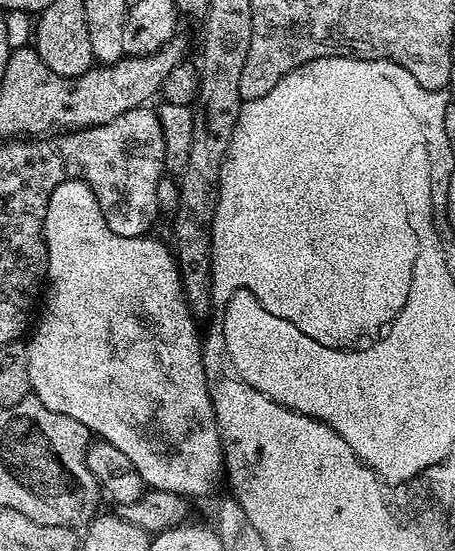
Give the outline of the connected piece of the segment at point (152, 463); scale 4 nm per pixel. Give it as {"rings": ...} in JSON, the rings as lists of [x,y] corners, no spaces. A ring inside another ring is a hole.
{"rings":[[[69,177],[51,189],[50,200],[44,210],[44,238],[46,241],[46,265],[48,272],[48,294],[44,299],[46,312],[42,320],[33,328],[30,339],[30,351],[26,355],[30,370],[30,386],[33,394],[50,411],[58,415],[67,415],[80,421],[99,440],[111,443],[140,473],[143,484],[156,491],[171,491],[183,497],[190,495],[206,495],[214,487],[214,482],[224,475],[224,452],[222,449],[222,435],[218,432],[218,422],[214,416],[214,406],[210,400],[210,385],[206,381],[204,365],[202,364],[202,345],[200,331],[197,331],[196,320],[190,315],[189,305],[183,295],[181,277],[178,264],[171,248],[157,243],[151,237],[120,237],[108,229],[104,221],[104,213],[92,193],[92,189],[82,179]]]}

